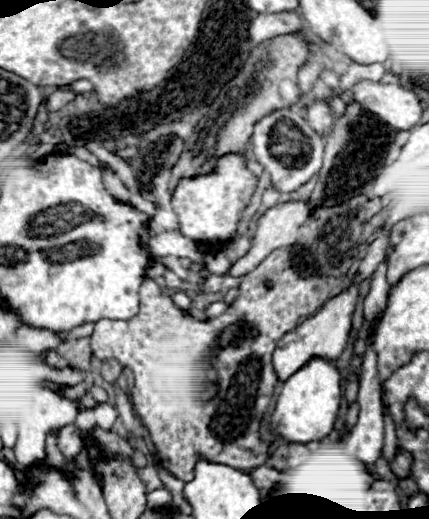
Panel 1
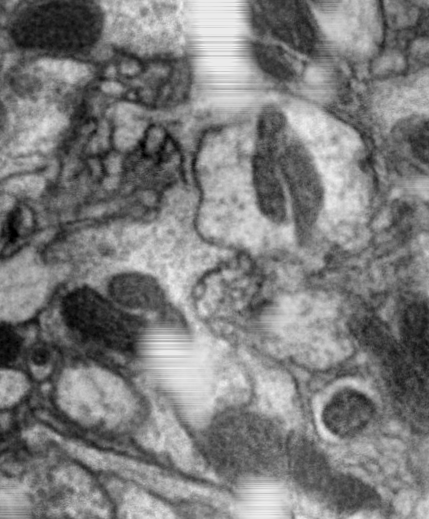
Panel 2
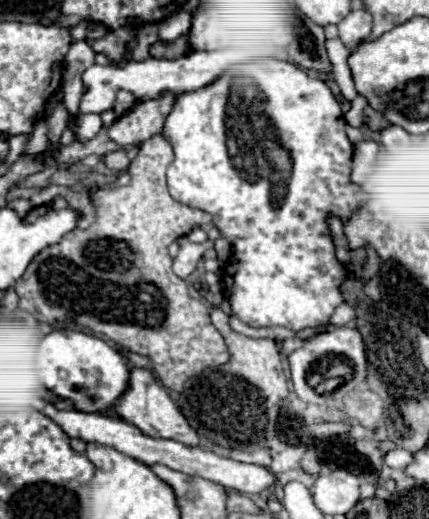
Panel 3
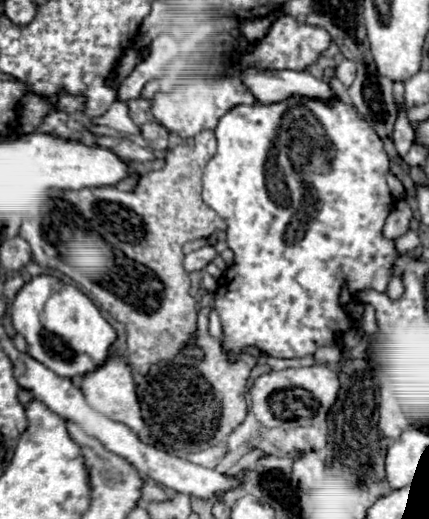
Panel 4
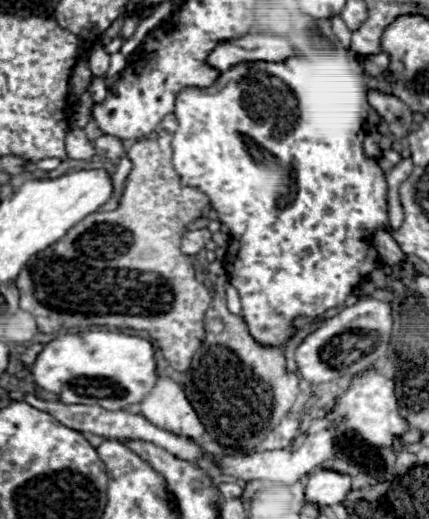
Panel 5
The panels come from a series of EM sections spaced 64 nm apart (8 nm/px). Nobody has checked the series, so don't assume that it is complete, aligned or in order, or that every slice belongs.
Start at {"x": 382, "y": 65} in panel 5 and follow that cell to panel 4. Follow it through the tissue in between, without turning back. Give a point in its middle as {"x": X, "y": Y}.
{"x": 420, "y": 152}

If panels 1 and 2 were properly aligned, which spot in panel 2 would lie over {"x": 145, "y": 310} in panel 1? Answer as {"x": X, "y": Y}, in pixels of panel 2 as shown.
{"x": 205, "y": 242}

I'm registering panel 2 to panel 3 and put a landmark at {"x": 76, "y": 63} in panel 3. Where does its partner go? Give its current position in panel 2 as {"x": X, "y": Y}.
{"x": 108, "y": 98}

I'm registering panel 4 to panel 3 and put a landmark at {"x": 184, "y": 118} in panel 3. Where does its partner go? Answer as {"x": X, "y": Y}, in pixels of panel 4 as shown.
{"x": 234, "y": 122}

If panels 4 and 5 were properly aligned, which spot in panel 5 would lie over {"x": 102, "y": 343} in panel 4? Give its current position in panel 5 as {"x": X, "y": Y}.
{"x": 135, "y": 361}

